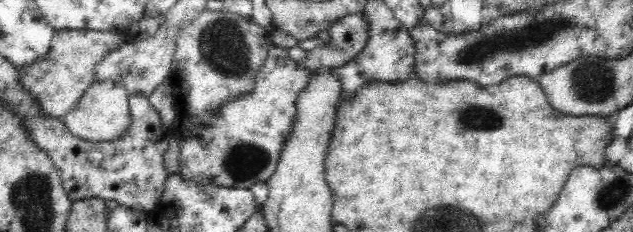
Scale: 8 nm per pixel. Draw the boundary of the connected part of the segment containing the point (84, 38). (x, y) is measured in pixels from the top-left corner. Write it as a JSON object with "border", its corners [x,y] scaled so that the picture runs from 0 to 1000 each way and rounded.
{"border":[[[88,129],[74,246],[43,289],[25,289],[27,336],[36,388],[58,431],[66,504],[93,513],[120,453],[145,366],[147,310],[156,267],[179,211],[209,181],[199,147],[188,147],[182,129]]]}

